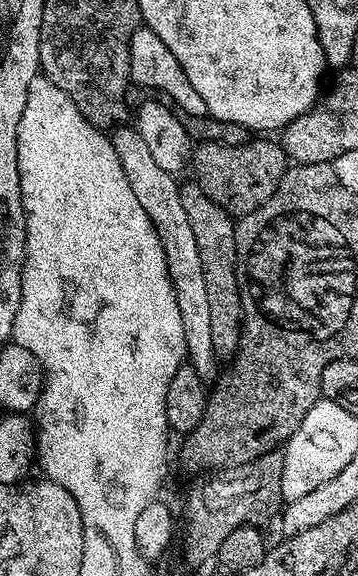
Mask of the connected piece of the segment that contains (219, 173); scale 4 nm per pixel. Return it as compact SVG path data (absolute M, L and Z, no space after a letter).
M257 137L243 145L198 142L191 151L191 171L193 167L193 175L197 178L194 179L196 187L203 189L203 193L207 193L207 197L211 197L211 201L215 201L215 205L219 205L228 215L240 217L255 213L255 209L259 209L275 194L279 181L287 170L285 150L280 142L273 140L272 143L269 139L272 138Z

